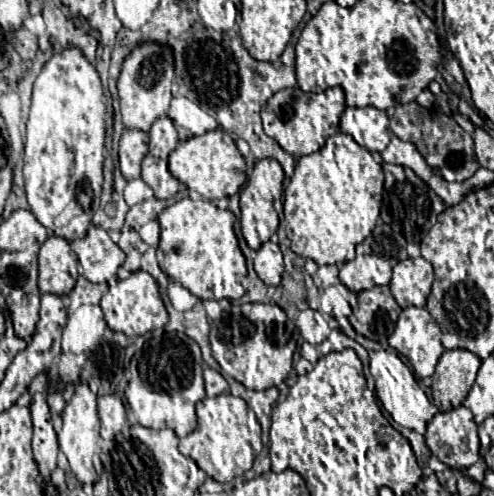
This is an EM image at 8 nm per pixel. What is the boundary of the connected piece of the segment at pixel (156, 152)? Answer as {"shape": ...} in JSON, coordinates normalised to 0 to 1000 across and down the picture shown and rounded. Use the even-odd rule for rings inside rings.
{"shape":[[[322,238],[302,262],[302,310],[338,323],[342,306],[358,294],[358,266],[342,238]]]}

